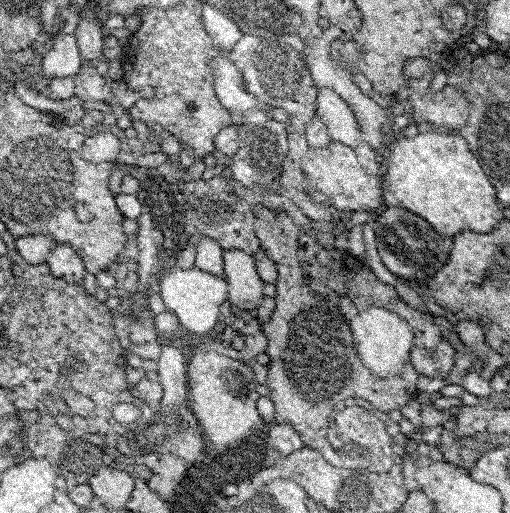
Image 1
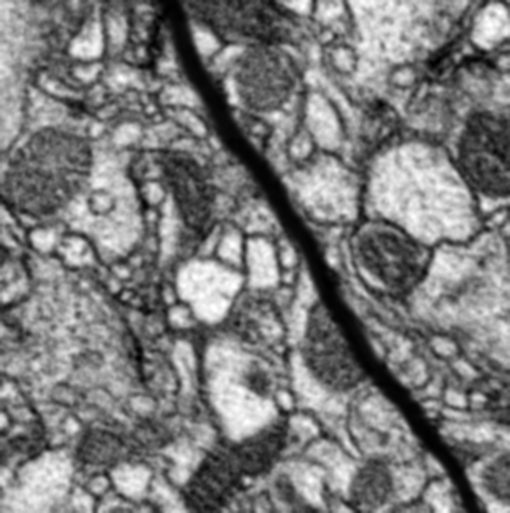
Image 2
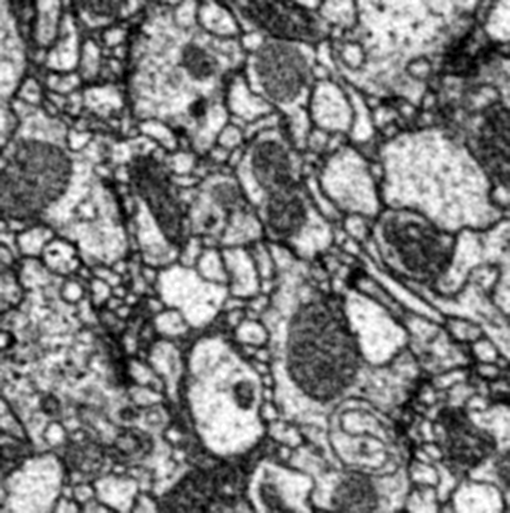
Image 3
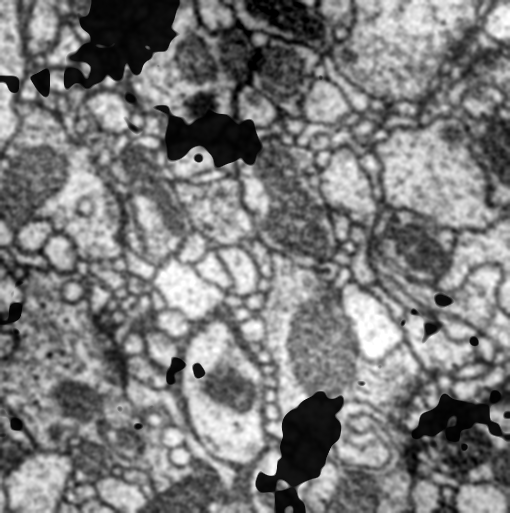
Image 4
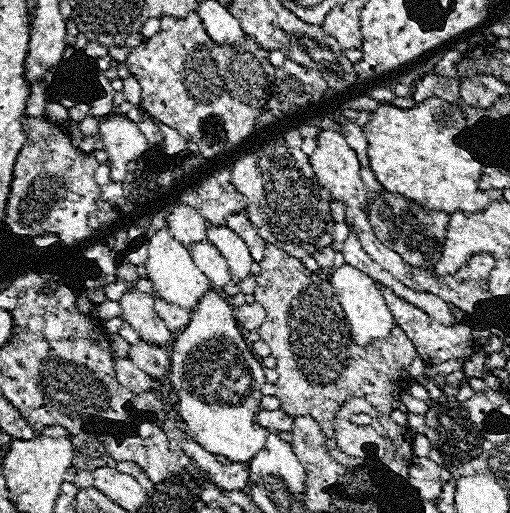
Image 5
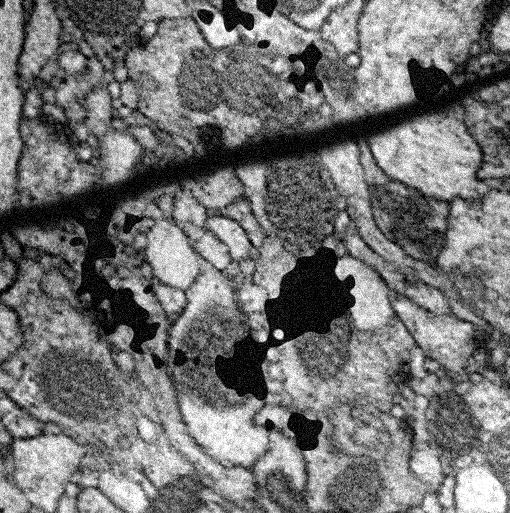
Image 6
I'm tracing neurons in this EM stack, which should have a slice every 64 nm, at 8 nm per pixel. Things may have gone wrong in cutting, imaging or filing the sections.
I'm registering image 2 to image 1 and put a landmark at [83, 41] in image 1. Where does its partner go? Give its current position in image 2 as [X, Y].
[110, 26]

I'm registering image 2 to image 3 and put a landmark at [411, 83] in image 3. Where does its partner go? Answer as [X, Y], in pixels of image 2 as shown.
[396, 91]

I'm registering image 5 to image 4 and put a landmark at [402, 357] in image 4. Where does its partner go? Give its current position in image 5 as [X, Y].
[397, 346]

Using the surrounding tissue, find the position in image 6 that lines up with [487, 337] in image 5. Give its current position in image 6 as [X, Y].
[489, 334]

